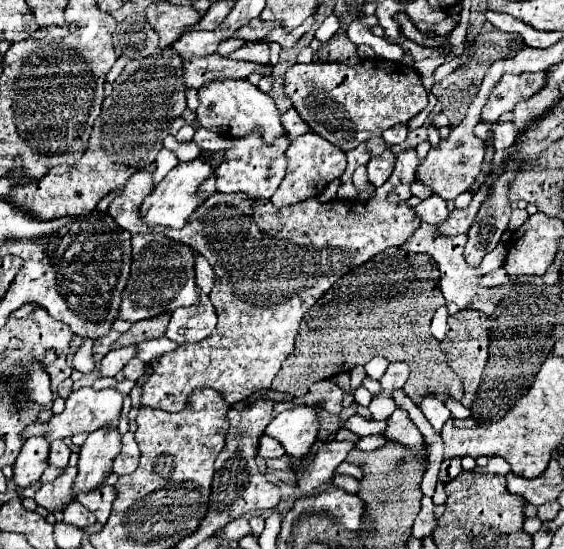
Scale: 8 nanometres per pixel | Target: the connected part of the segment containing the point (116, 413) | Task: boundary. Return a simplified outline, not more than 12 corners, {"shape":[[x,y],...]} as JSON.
{"shape":[[117,389],[73,391],[61,415],[33,423],[23,437],[49,441],[115,429],[123,395]]}

